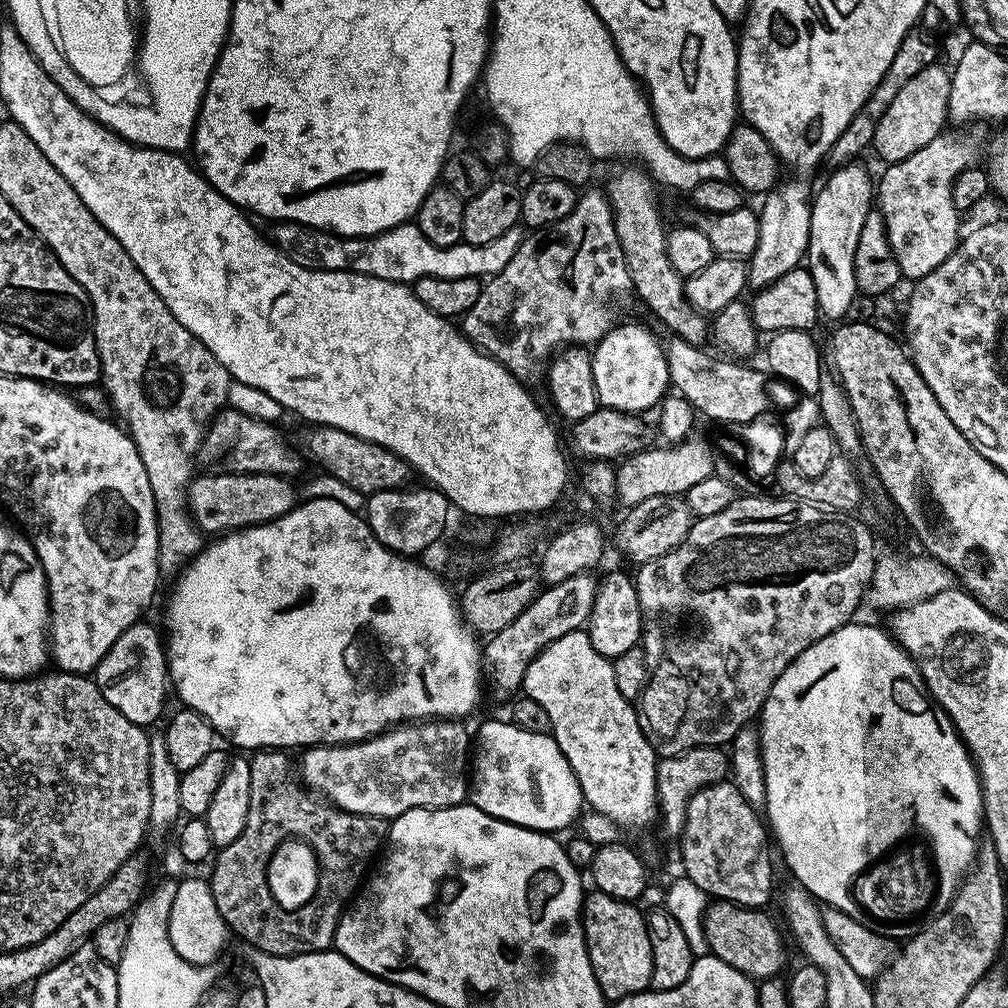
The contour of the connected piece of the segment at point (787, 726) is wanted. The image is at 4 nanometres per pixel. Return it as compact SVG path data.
M849 622L843 624L838 630L826 634L818 642L806 646L798 658L782 670L782 674L774 682L770 694L766 698L758 717L758 731L760 734L760 753L762 766L766 774L766 802L763 811L766 813L766 824L770 829L771 839L780 847L784 855L784 864L792 871L791 879L816 897L821 905L837 908L850 918L857 920L858 914L853 910L850 898L854 881L872 864L880 855L891 853L912 831L917 828L923 839L932 848L936 859L936 873L940 876L940 889L936 897L941 910L948 907L952 896L960 887L961 879L968 874L969 868L976 863L976 850L982 840L984 828L984 799L980 793L980 776L976 773L976 766L972 763L972 755L968 747L960 739L952 719L928 695L928 688L916 669L916 661L892 639L887 631L875 628L872 624L856 624Z

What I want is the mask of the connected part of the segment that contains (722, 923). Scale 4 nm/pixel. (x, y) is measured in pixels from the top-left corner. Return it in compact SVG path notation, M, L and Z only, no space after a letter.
M713 899L704 911L704 933L709 953L722 958L722 962L734 966L734 970L746 974L754 982L779 977L780 967L784 964L784 940L766 913L718 899Z

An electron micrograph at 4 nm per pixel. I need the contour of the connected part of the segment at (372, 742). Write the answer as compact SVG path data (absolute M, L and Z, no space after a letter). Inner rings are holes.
M421 720L419 722L405 722L395 725L387 732L379 732L376 736L371 736L368 740L360 740L356 744L317 744L303 749L304 756L298 760L298 772L303 783L309 789L315 790L319 795L325 797L330 804L363 816L382 816L385 818L395 818L401 816L406 810L415 808L449 808L458 806L468 800L468 785L470 783L470 732L463 728L460 720Z

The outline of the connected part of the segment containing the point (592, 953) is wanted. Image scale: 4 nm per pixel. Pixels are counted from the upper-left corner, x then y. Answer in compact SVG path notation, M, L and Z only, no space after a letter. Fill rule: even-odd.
M589 891L584 897L584 906L580 910L580 924L584 927L584 941L588 947L590 966L594 970L594 978L602 990L604 999L615 1002L645 991L652 983L652 951L650 950L650 934L645 913L636 909L635 903L626 900L615 900L610 894Z

